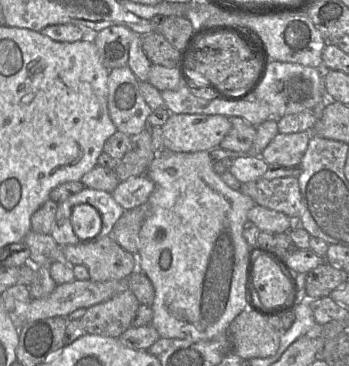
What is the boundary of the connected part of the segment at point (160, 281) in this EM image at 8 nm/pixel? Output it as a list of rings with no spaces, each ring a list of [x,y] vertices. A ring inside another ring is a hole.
[[[270,118],[256,126],[256,139],[247,154],[239,154],[230,150],[221,149],[220,147],[209,151],[194,153],[159,151],[147,168],[145,174],[152,180],[154,189],[147,202],[148,216],[139,231],[138,253],[135,256],[137,257],[137,269],[142,271],[148,277],[154,288],[155,297],[150,306],[153,311],[151,325],[158,331],[160,338],[182,339],[188,341],[208,341],[220,338],[225,335],[229,325],[235,317],[248,308],[245,281],[250,253],[254,245],[250,246],[247,243],[243,236],[243,229],[245,223],[248,221],[247,214],[249,210],[257,204],[249,196],[241,193],[239,190],[230,188],[225,182],[223,182],[220,175],[214,170],[214,162],[223,158],[235,159],[240,156],[261,156],[262,151],[279,133],[277,119],[279,118]],[[164,251],[167,251],[170,255],[170,264],[165,269],[160,266],[160,257]]]

